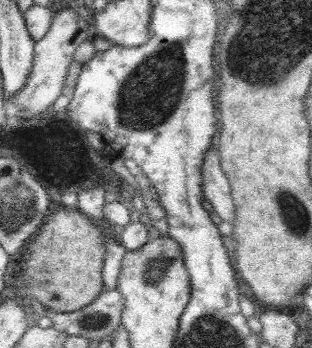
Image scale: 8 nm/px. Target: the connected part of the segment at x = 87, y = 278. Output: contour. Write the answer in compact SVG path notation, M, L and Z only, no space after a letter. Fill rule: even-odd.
M61 208L52 210L44 219L40 234L30 242L27 251L30 257L23 266L20 284L24 295L34 297L37 303L46 309L58 313L69 313L80 310L92 303L102 294L103 266L106 256L105 229L96 225L90 217L79 209Z

